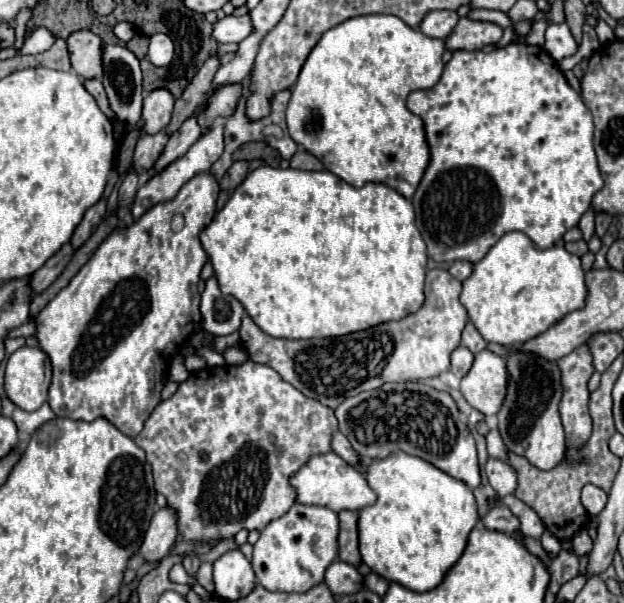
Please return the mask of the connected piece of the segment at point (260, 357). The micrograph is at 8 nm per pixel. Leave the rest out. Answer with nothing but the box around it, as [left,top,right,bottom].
[240,270,468,408]

